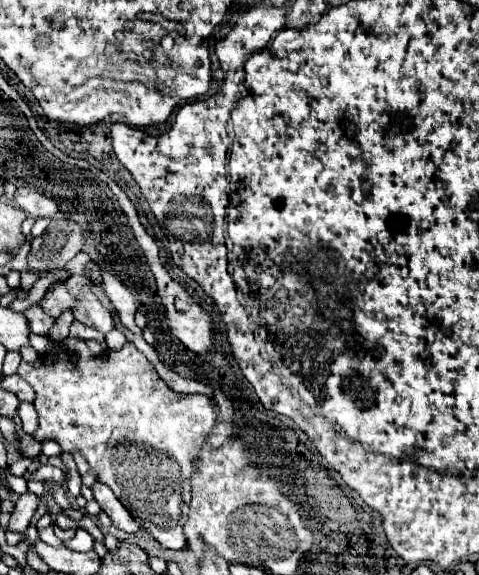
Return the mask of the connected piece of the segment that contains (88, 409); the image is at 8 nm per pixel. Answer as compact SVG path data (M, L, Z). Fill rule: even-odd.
M52 342L40 356L38 364L20 362L16 374L22 376L36 392L34 408L38 412L40 426L32 438L38 442L56 438L64 452L80 450L84 458L88 458L88 464L100 474L100 482L110 486L114 496L124 504L132 518L150 532L150 536L154 536L166 548L184 548L186 538L182 528L188 518L190 478L194 470L192 462L200 458L206 434L216 422L210 398L204 394L178 396L162 382L154 366L142 352L136 350L132 342L126 342L118 352L108 350L92 360L82 360L74 352L68 352L60 344Z

